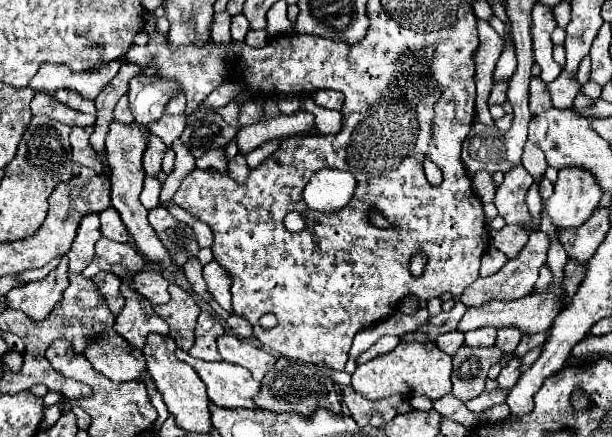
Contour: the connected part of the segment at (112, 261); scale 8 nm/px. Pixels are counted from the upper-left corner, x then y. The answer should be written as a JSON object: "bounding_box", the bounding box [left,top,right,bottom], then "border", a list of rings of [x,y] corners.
{"bounding_box":[82,237,146,277],"border":[[[102,237],[96,245],[94,261],[82,271],[84,277],[94,277],[98,271],[110,271],[118,277],[134,275],[146,267],[146,259],[128,243],[116,243]]]}

